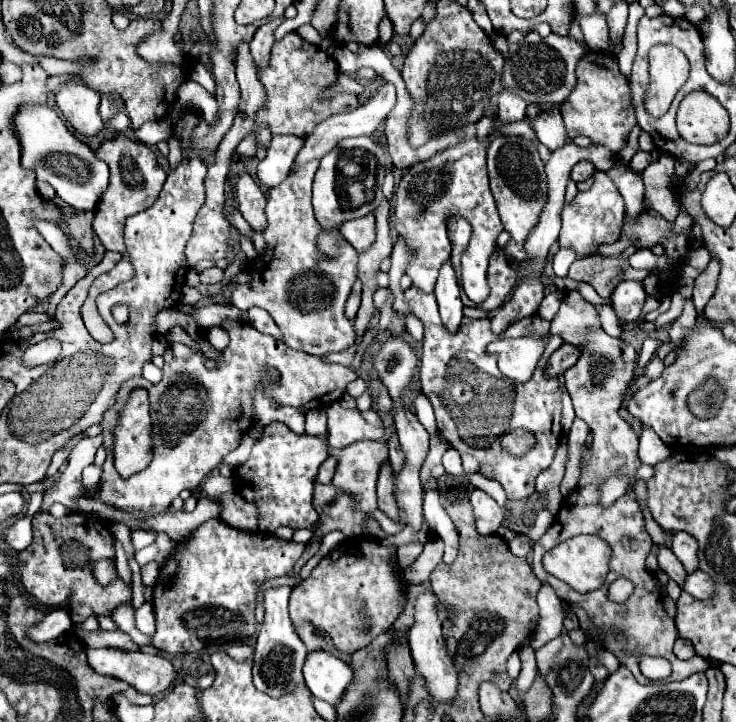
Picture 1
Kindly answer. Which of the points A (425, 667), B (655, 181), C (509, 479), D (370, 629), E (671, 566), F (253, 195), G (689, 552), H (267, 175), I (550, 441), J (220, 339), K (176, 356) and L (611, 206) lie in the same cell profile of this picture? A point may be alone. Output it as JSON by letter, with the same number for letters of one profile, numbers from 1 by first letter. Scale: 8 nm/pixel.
{"A":1,"B":2,"C":3,"D":4,"E":5,"F":6,"G":7,"H":8,"I":3,"J":9,"K":10,"L":11}

